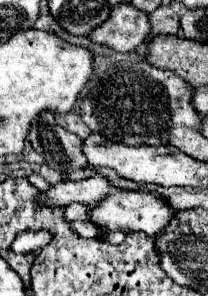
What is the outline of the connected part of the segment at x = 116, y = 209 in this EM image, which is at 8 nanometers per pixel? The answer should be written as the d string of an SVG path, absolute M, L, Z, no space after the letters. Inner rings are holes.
M122 191L122 193L112 193L108 199L100 201L100 205L94 205L90 209L90 221L106 227L110 231L122 231L122 233L134 233L142 231L148 237L158 237L166 231L166 227L172 223L176 217L178 209L170 207L166 199L154 195L154 193L144 193L144 191Z

